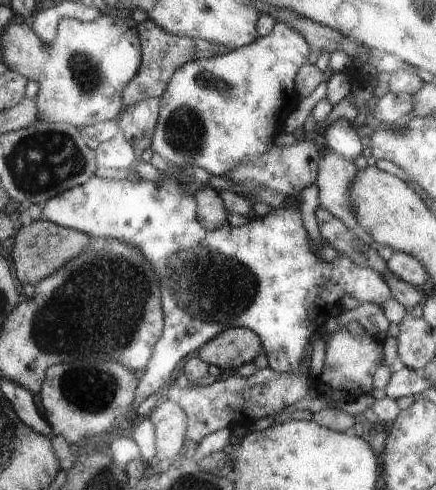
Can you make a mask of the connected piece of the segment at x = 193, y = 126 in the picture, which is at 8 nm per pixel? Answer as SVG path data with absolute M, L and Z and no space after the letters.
M276 21L271 31L247 46L221 50L215 57L192 59L170 79L161 98L160 116L150 149L179 170L187 165L206 169L213 175L231 171L239 162L264 154L282 129L288 110L299 103L294 79L297 70L307 63L306 39L286 23Z

